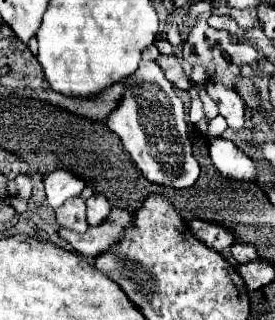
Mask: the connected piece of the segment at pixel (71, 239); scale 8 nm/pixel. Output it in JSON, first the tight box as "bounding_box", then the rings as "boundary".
{"bounding_box":[59,211,131,259],"boundary":[[[111,211],[109,219],[105,219],[99,227],[89,227],[83,235],[77,235],[75,231],[63,231],[63,229],[59,229],[59,235],[77,253],[95,259],[97,255],[119,245],[123,241],[127,227],[131,227],[131,215],[123,211]]]}

